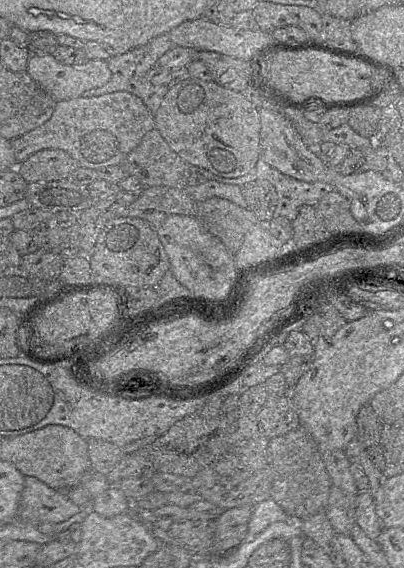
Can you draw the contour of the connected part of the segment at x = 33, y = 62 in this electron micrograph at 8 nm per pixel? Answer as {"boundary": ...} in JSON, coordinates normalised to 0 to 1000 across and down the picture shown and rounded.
{"boundary":[[[129,95],[77,97],[67,130],[139,180],[198,171],[275,137],[265,106],[220,104],[205,114],[161,114]]]}

